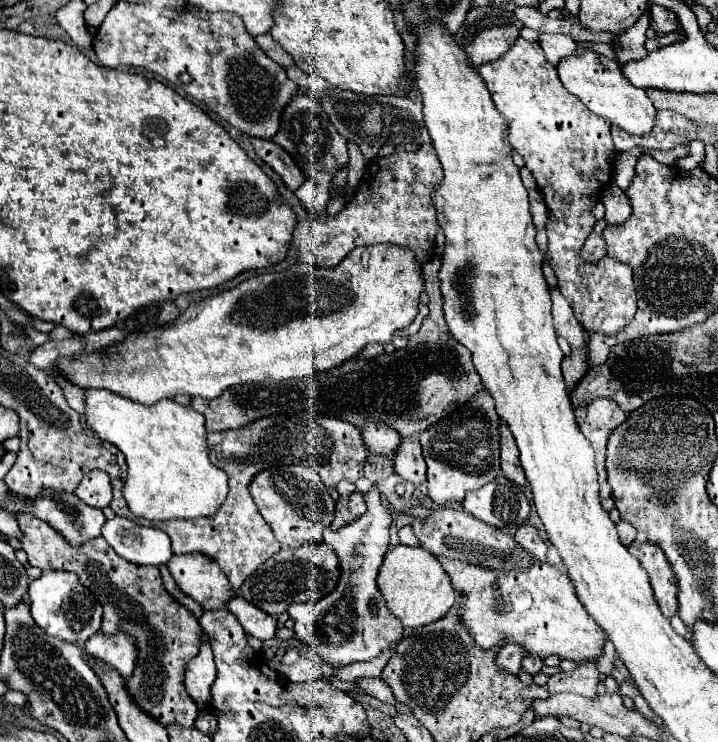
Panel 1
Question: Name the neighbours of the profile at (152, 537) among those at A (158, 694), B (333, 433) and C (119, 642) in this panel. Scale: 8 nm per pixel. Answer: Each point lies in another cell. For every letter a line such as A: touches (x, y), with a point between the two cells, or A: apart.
A: touches (123, 557)
B: touches (165, 533)
C: apart

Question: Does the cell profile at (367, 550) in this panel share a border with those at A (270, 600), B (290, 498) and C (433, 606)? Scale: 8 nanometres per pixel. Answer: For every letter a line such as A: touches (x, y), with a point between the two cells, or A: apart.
A: touches (335, 584)
B: touches (322, 533)
C: touches (383, 594)

